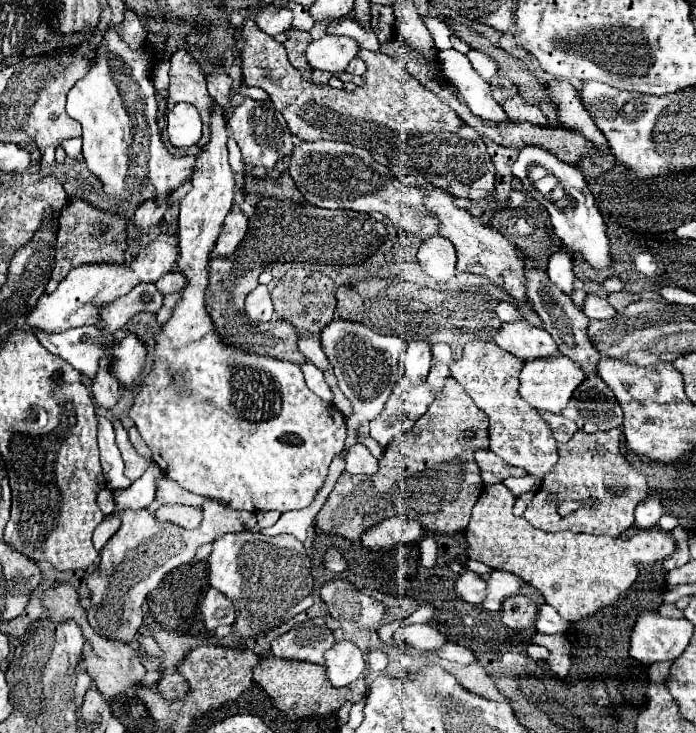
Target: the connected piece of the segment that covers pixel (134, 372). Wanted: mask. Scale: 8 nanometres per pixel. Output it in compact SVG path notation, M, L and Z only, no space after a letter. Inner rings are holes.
M128 335L120 343L112 345L112 359L114 359L112 371L116 379L120 381L120 385L132 389L146 369L148 351L136 335Z

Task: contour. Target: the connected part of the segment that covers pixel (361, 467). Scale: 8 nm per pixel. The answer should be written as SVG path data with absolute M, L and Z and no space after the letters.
M356 443L350 449L346 449L344 453L344 463L346 463L346 471L350 475L374 475L378 471L378 461L370 455L370 451Z

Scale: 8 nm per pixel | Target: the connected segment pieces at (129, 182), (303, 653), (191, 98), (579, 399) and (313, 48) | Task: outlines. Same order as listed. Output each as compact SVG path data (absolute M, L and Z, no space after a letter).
M126 9L122 23L106 27L94 65L68 92L66 100L68 115L82 125L82 155L88 169L104 183L108 195L134 205L148 199L164 199L190 177L196 161L186 155L174 157L160 139L156 125L158 103L150 81L152 57L146 49L140 49L146 45L147 33L138 15Z
M314 617L276 637L272 641L272 653L276 657L302 659L322 665L324 651L330 649L330 645L334 645L334 635L328 629L326 619Z
M186 49L174 51L170 59L170 101L167 109L170 110L177 103L188 101L192 103L200 117L202 117L202 137L199 146L206 143L206 137L210 137L210 95L206 89L204 73L198 65L198 61L188 53Z
M598 375L584 379L562 415L576 421L578 429L586 433L610 431L622 425L622 409L612 389Z
M324 35L312 41L306 49L306 61L312 69L342 73L346 65L356 57L358 43L350 37Z

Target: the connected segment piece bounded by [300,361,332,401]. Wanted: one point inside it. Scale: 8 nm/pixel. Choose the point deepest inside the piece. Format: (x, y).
(314, 379)

